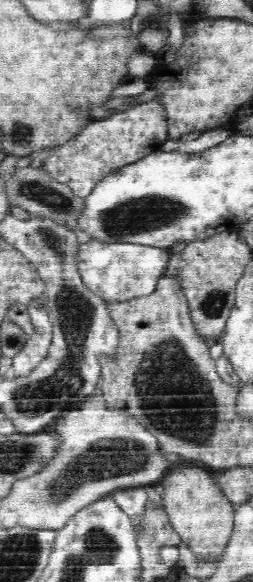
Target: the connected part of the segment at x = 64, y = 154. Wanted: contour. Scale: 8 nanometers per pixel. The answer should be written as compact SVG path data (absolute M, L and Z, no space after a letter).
M161 100L122 108L108 118L90 123L78 137L59 150L43 150L31 156L35 168L44 169L55 181L71 188L75 197L87 197L103 178L161 149L168 140L168 123Z

